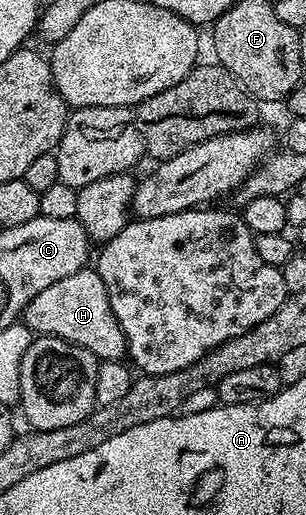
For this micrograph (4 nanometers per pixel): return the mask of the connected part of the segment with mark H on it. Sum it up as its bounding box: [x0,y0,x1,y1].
[22,267,127,361]

